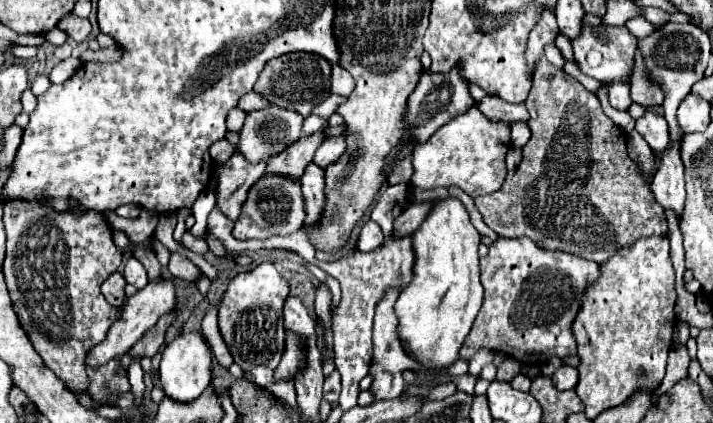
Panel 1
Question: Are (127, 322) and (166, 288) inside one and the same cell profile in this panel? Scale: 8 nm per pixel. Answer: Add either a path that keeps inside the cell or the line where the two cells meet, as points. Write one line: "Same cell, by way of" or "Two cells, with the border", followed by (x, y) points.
Same cell, by way of (137, 319)

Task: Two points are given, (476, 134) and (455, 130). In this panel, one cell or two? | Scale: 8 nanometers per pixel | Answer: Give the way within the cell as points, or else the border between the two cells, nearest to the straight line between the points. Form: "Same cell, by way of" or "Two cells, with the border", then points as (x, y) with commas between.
Same cell, by way of (475, 133)

